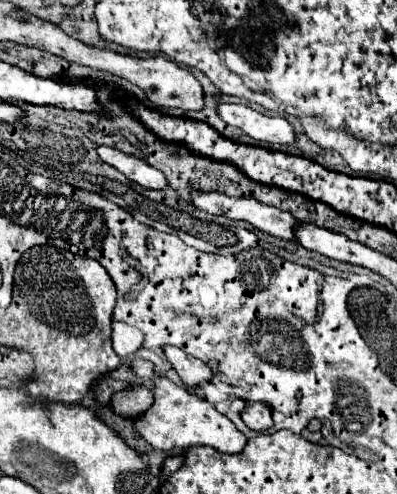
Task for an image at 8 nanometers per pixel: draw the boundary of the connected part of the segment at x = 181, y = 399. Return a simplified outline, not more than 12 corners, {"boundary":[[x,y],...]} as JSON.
{"boundary":[[154,375],[156,401],[136,419],[152,447],[210,445],[240,453],[248,443],[212,403]]}

